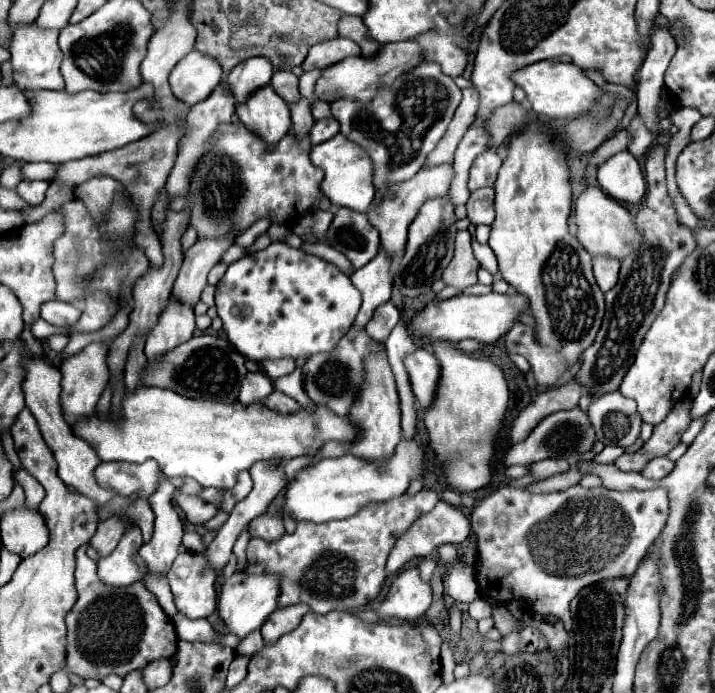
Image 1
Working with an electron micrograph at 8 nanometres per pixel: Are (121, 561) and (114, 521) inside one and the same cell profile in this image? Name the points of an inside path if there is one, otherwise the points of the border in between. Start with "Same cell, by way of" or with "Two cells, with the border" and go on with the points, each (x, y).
Two cells, with the border (100, 558), (110, 555), (116, 549), (120, 539), (125, 535), (127, 527)

